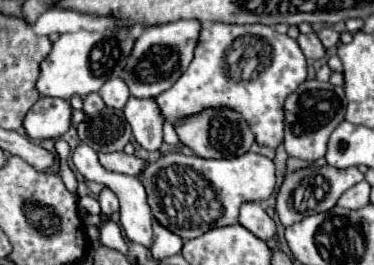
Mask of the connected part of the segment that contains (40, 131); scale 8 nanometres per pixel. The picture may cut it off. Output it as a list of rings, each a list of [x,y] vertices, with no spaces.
[[[40,97],[24,119],[24,129],[32,139],[58,139],[72,125],[70,101],[58,97]]]

